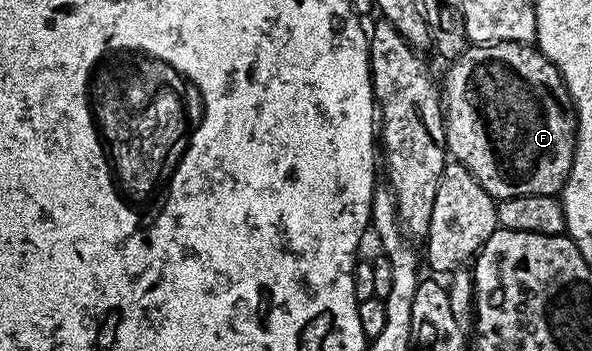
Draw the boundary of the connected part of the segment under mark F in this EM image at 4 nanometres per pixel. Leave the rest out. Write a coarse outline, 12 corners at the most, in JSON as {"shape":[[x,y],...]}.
{"shape":[[469,44],[444,143],[497,202],[556,195],[576,111],[535,44]]}

